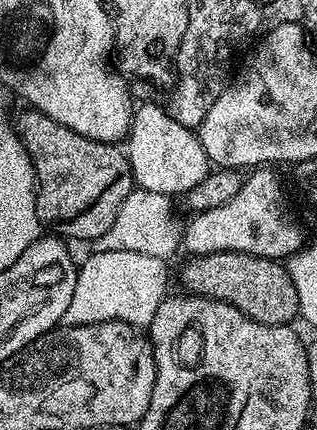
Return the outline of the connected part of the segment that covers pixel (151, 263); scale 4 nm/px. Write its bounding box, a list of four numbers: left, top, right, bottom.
[63,250,168,329]

